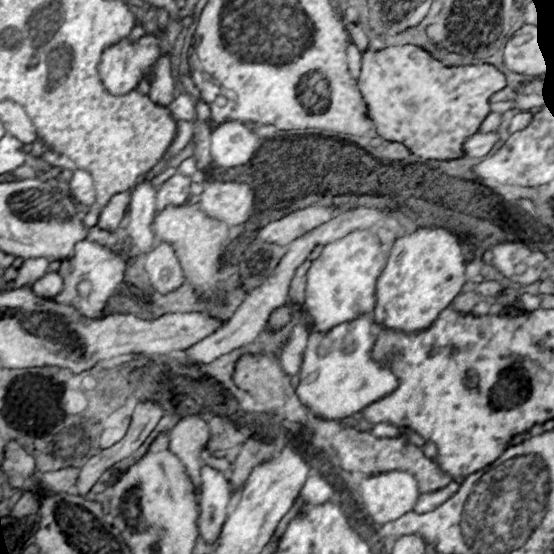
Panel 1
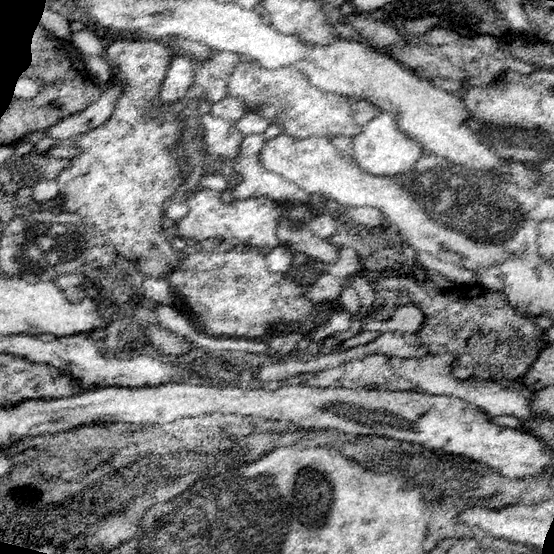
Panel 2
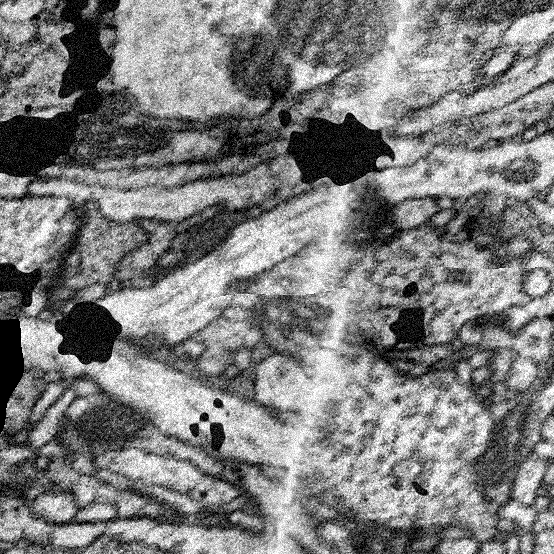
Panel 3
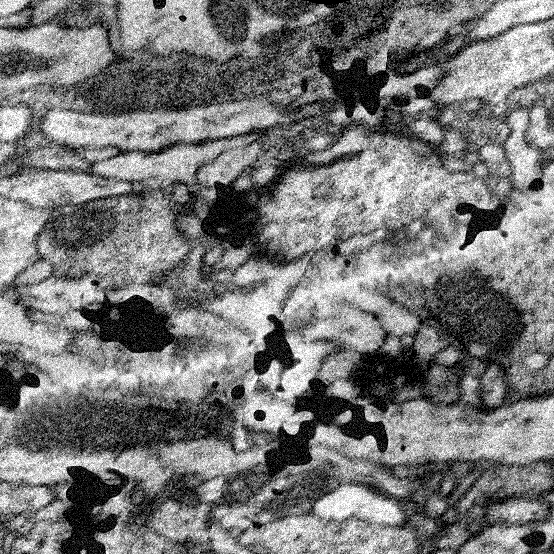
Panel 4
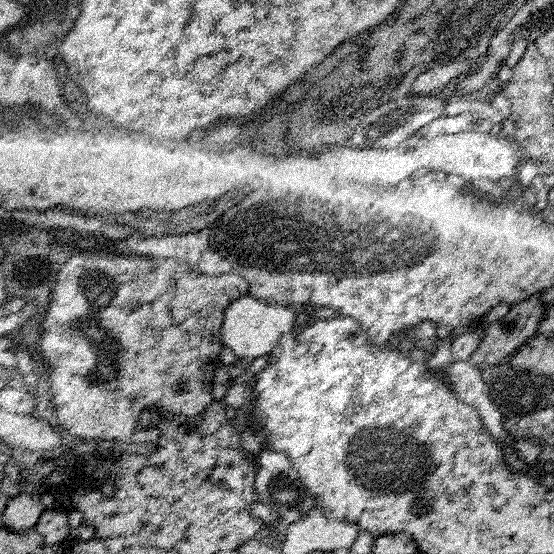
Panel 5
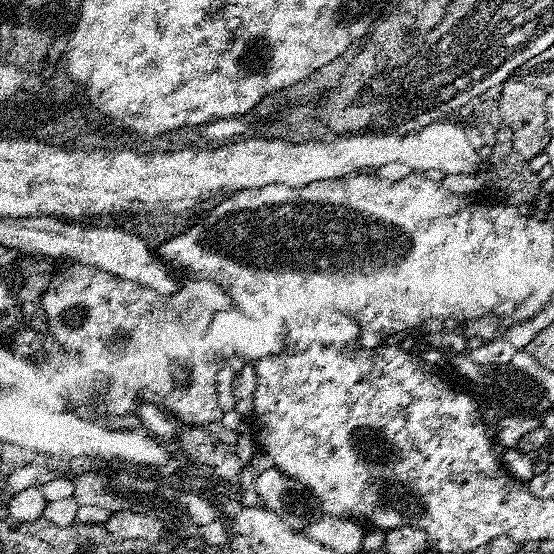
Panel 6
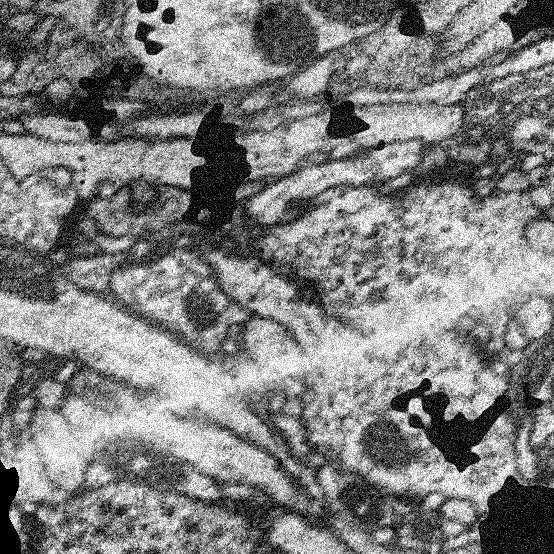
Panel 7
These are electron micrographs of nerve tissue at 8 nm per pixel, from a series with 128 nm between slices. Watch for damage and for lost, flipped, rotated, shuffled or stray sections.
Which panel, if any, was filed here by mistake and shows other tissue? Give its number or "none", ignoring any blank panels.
1

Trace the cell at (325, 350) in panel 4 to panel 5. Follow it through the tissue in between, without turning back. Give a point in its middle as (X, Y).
(250, 328)

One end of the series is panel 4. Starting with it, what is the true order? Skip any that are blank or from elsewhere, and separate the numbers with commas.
4, 2, 3, 7, 6, 5

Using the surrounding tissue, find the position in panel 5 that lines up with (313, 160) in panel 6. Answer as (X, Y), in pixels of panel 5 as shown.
(316, 158)

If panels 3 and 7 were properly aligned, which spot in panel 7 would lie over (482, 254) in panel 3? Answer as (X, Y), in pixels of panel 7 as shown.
(502, 222)

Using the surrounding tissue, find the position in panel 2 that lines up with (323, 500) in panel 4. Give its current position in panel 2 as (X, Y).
(386, 0)

